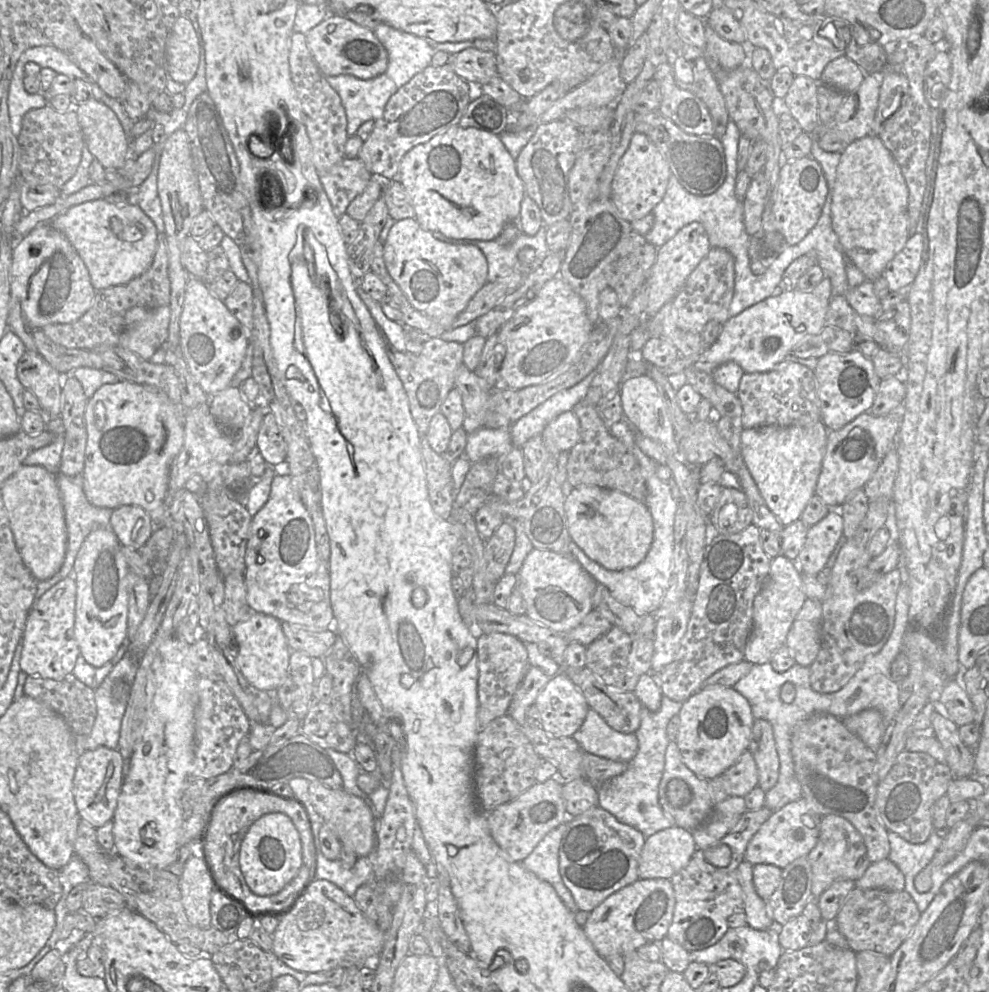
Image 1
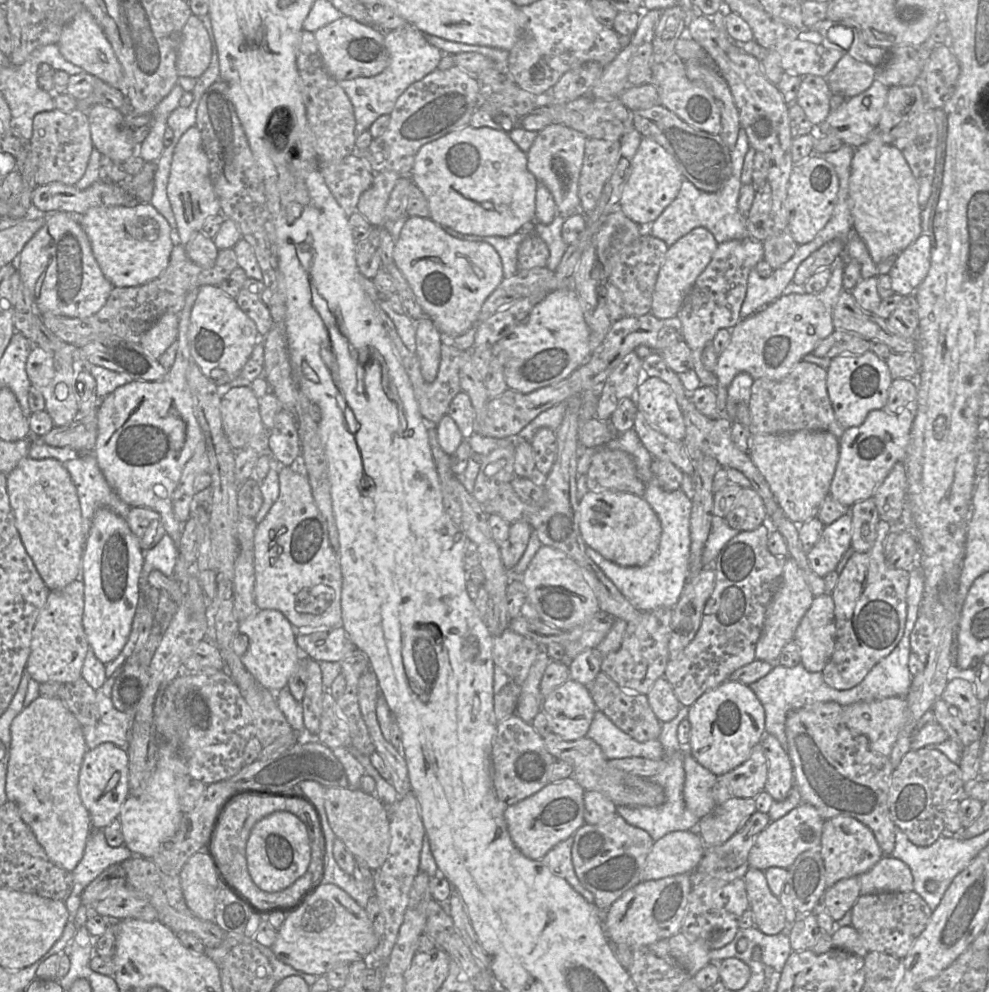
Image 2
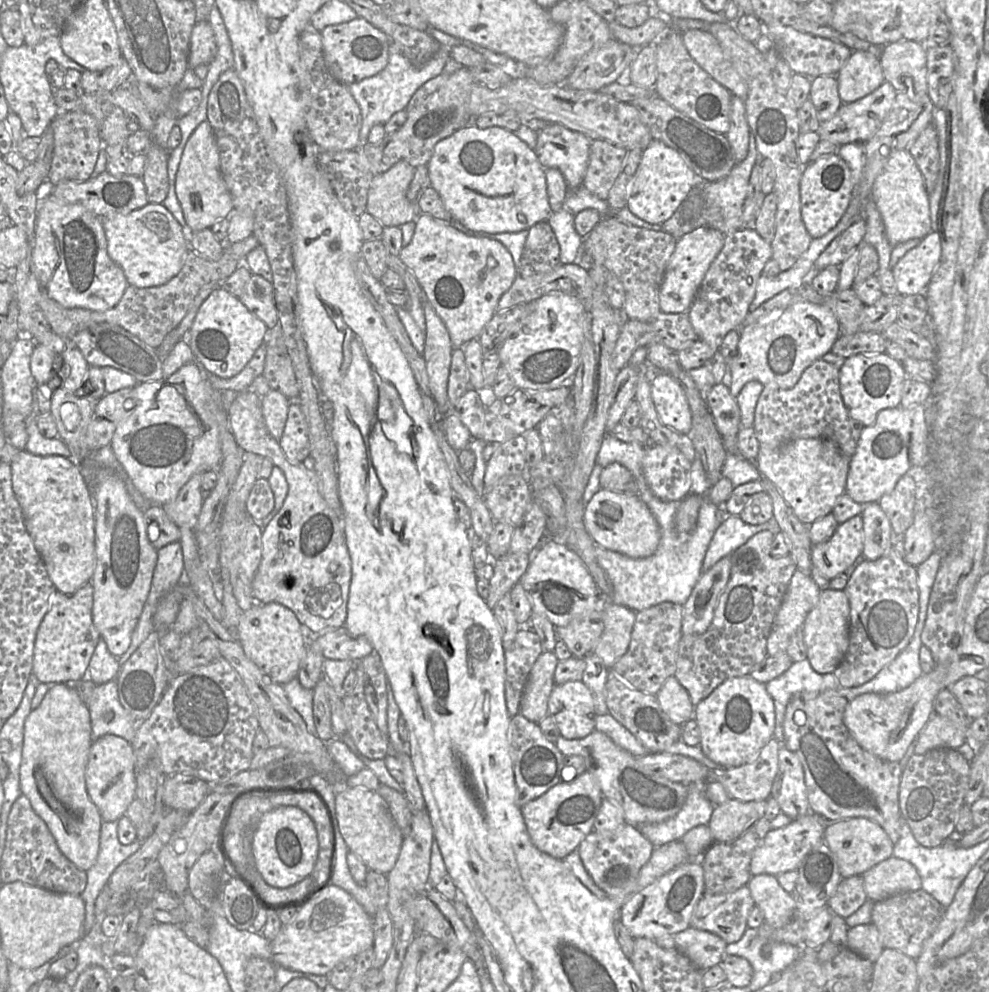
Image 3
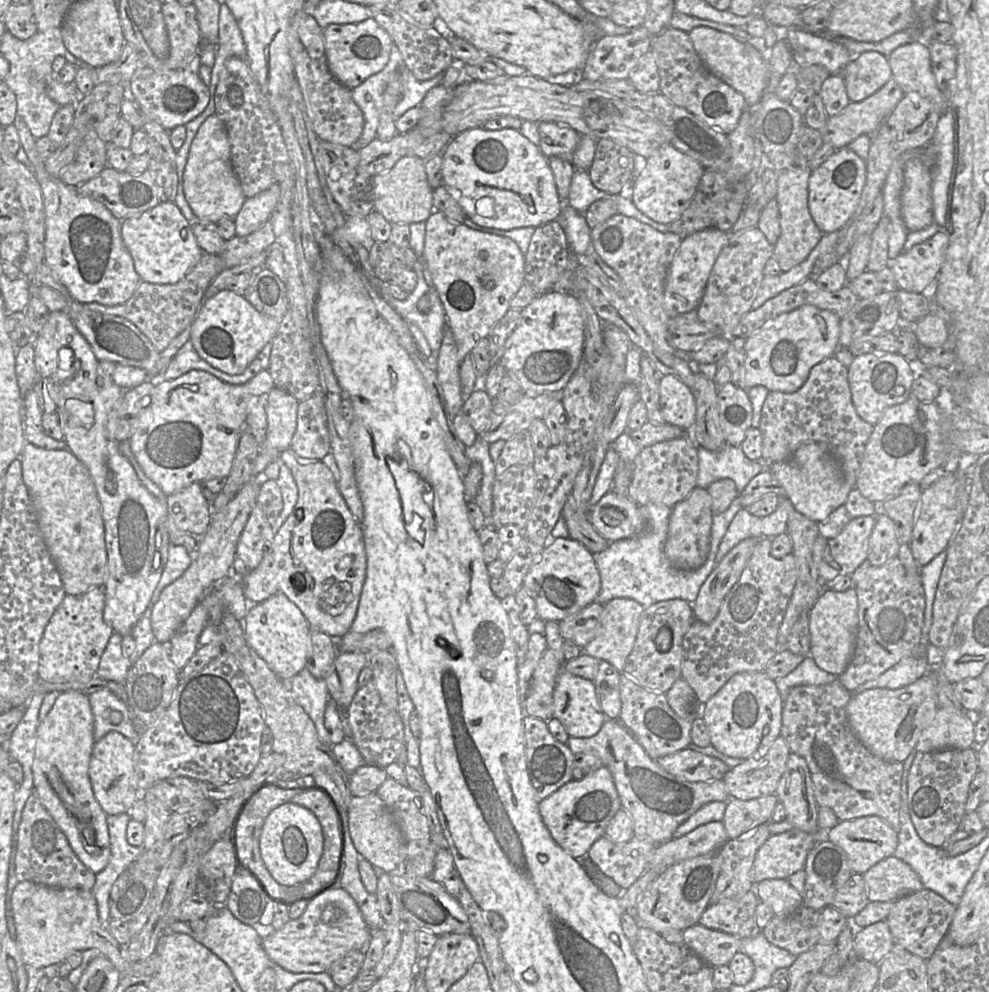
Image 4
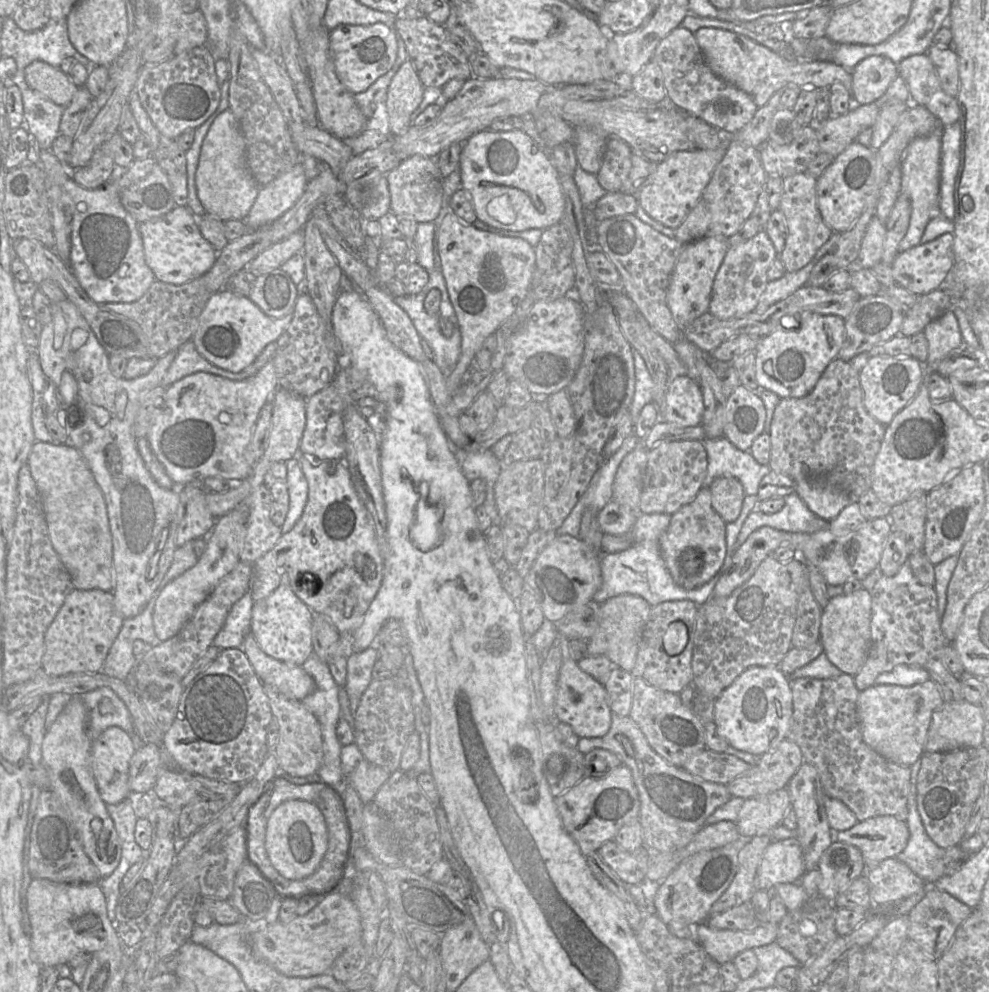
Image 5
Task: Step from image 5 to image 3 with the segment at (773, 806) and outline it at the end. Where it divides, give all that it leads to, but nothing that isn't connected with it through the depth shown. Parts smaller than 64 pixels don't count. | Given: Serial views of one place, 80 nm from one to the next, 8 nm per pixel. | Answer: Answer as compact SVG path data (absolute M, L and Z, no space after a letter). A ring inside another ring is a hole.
M729 798L715 805L708 822L714 842L729 842L740 836L753 822L765 815L766 801Z

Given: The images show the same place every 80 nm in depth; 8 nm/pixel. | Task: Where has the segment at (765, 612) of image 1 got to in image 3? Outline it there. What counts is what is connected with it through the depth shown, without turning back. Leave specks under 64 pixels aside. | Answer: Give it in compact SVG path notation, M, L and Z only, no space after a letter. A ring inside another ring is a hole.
M797 568L767 638L768 656L776 656L786 651L793 635L801 629L806 616L817 604L819 594L820 589L816 583Z

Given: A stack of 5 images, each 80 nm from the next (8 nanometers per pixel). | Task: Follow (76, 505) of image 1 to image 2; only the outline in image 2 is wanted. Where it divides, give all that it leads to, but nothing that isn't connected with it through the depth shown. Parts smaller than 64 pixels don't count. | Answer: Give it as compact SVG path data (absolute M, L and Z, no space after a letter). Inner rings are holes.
M78 452L77 456L63 463L76 487L83 519L90 523L97 510L105 508L122 517L126 517L130 507L111 489L101 472L97 459L92 452Z

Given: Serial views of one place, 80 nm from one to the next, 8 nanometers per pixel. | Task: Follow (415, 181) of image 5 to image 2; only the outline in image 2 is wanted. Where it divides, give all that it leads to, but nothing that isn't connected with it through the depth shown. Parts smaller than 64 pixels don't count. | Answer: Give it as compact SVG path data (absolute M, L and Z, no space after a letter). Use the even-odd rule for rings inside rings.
M393 171L375 173L372 183L361 195L357 212L373 227L382 227L387 221L386 206L400 177Z

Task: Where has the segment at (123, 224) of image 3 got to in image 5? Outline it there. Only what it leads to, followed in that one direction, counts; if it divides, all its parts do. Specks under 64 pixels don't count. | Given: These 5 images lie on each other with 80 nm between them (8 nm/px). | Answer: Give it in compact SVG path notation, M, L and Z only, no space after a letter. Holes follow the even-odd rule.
M177 205L167 214L139 223L146 264L153 271L156 281L181 285L205 275L214 265L218 252L202 236L199 230L199 216L194 216L186 206Z

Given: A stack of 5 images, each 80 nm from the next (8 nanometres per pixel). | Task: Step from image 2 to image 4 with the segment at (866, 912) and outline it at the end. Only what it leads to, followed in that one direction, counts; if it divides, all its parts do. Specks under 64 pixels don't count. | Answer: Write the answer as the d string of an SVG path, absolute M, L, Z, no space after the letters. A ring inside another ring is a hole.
M923 888L896 899L885 921L889 926L895 946L900 946L912 954L928 960L947 935L956 909L957 906L936 892Z

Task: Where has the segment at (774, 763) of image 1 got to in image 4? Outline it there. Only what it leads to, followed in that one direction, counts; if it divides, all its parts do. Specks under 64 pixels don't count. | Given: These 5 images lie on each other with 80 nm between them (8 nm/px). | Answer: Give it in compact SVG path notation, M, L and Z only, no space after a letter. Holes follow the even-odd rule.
M795 753L788 756L774 793L786 812L786 819L801 831L815 834L818 830L818 810L813 783L807 763Z

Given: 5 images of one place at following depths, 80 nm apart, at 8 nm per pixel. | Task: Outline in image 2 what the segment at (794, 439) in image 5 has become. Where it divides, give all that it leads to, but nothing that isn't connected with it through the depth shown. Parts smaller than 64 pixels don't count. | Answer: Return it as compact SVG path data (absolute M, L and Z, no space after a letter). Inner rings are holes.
M801 361L780 380L754 379L748 403L752 435L781 434L796 431L825 431L840 438L844 433L838 423L826 386L827 370Z

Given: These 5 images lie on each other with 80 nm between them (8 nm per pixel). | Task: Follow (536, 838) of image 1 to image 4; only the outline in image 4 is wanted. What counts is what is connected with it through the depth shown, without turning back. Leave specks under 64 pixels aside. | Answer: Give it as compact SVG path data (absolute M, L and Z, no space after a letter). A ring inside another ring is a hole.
M605 767L593 771L580 780L572 780L566 783L550 796L543 799L539 804L540 815L552 838L565 852L575 859L586 857L592 844L604 836L610 820L621 808L613 776Z

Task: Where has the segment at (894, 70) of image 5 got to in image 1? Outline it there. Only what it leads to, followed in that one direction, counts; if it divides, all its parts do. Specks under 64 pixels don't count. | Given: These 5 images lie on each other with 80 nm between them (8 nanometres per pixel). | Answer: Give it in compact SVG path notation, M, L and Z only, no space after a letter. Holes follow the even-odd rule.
M844 55L827 64L821 82L849 94L859 88L866 75L855 62Z

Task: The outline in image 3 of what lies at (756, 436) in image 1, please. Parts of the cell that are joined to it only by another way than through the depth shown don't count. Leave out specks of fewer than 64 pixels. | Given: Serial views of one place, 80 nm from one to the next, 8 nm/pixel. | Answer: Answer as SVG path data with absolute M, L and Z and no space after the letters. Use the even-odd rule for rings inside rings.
M799 438L776 449L759 448L754 460L761 476L781 493L796 517L810 525L832 512L839 497L845 494L849 458L827 438Z

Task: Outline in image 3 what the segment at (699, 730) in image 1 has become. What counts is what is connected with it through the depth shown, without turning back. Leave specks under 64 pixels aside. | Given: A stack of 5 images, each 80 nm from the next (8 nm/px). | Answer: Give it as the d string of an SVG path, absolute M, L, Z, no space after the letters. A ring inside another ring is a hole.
M750 675L725 680L716 687L694 709L694 719L700 730L700 743L703 754L723 768L732 768L751 762L773 737L775 730L775 707L765 684L756 681Z

